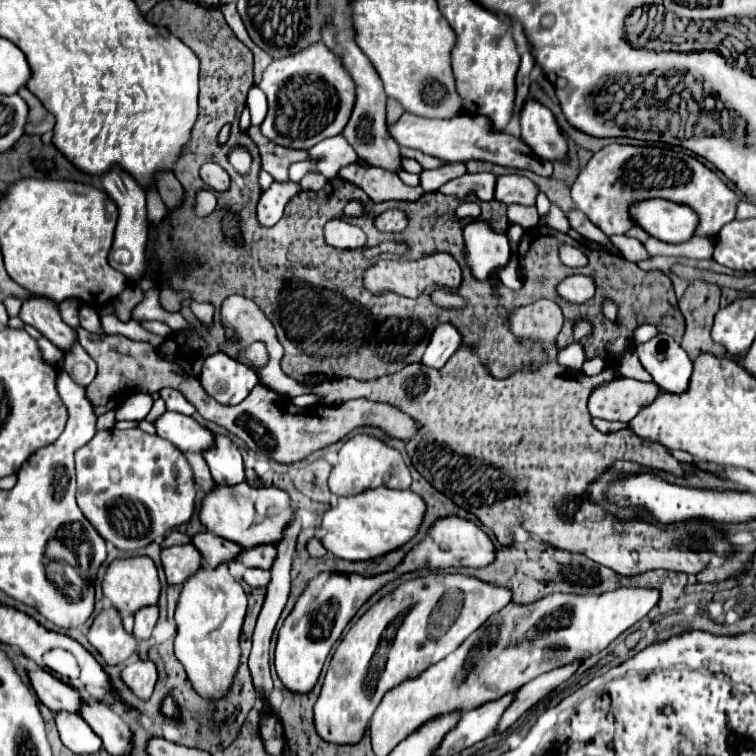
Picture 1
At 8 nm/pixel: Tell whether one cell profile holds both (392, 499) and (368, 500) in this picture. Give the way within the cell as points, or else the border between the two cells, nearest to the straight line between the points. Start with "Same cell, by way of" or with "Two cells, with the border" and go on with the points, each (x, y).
Same cell, by way of (381, 503)

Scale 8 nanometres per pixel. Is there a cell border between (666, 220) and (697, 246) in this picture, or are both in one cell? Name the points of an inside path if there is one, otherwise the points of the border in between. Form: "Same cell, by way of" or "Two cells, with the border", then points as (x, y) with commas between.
Two cells, with the border (651, 236), (665, 243), (679, 244), (689, 241), (695, 235)

